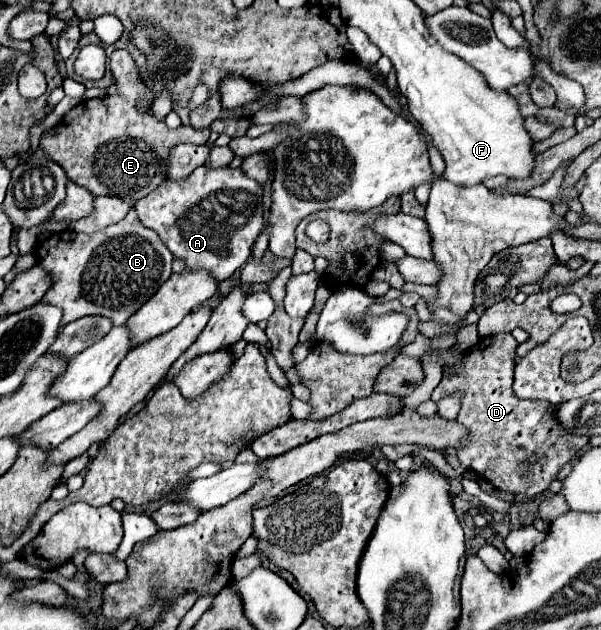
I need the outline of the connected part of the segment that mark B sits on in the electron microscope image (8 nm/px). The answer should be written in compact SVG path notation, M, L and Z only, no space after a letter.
M131 208L121 222L95 234L79 234L71 228L51 234L35 246L35 260L51 276L51 286L41 300L63 308L61 326L83 316L105 316L121 326L171 276L173 256L157 232L143 228Z

